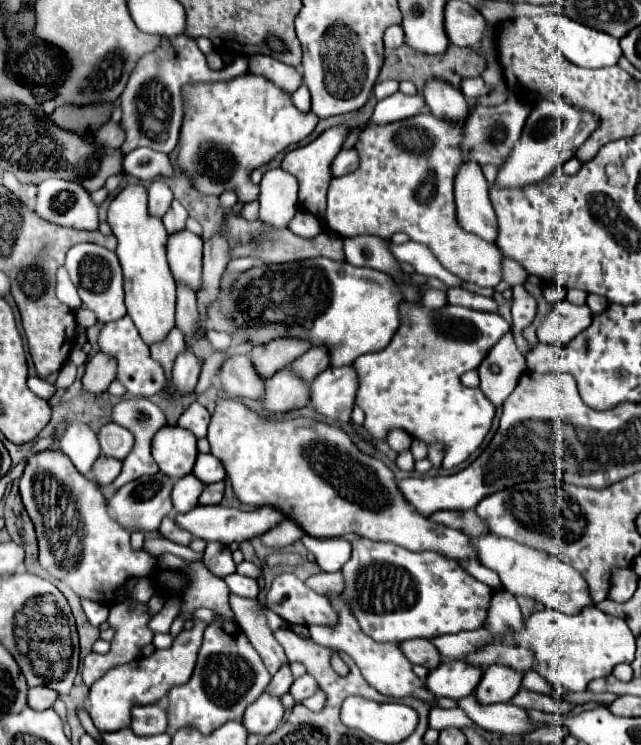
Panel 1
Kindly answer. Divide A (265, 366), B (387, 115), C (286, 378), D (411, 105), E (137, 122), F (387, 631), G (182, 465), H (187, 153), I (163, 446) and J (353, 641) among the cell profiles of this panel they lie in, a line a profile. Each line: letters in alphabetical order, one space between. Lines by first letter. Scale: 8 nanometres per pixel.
A
B D
C
E
F
G I
H
J

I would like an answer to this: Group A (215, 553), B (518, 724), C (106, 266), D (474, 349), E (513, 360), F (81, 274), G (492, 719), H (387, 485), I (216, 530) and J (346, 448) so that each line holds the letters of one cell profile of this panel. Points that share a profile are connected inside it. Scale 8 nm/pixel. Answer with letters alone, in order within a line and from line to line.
A
B G
C F
D
E
H J
I

